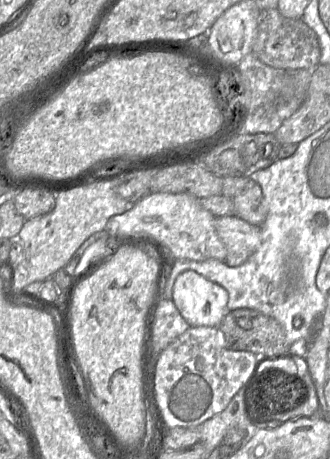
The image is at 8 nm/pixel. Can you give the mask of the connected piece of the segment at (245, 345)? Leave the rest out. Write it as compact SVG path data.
M240 308L228 311L218 328L228 347L255 354L275 354L290 350L282 325L260 311Z

